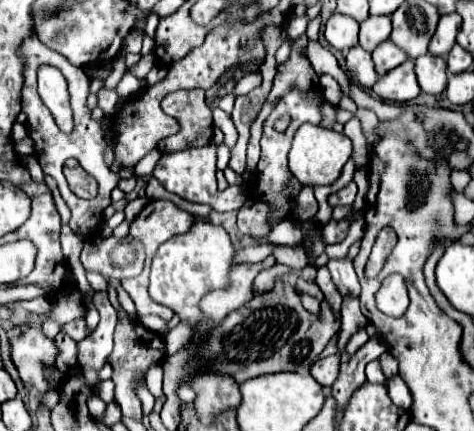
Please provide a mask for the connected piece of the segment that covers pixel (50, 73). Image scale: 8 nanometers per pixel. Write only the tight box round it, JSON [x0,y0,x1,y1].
[37,66,73,132]

